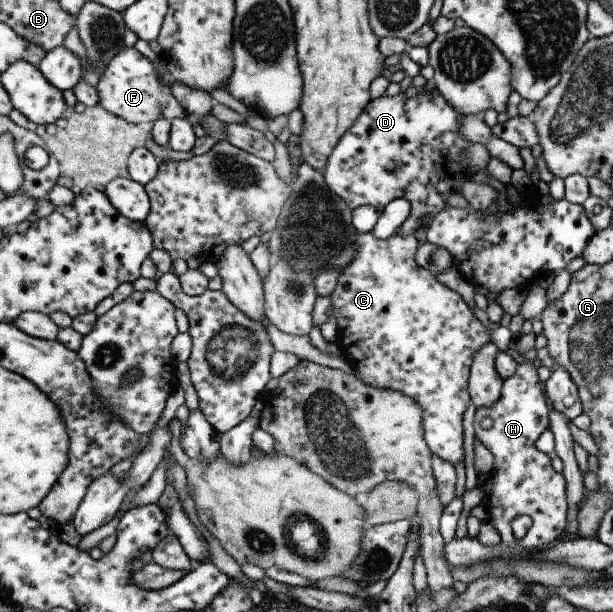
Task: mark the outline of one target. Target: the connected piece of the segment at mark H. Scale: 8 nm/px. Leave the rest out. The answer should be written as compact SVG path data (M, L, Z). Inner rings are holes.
M531 360L518 364L518 369L512 377L503 379L502 395L500 399L490 405L476 410L474 415L475 437L485 445L494 455L494 465L489 471L492 481L492 491L486 494L483 502L490 503L490 519L500 533L502 542L508 547L514 547L516 538L512 532L512 519L518 515L528 515L532 519L532 527L520 540L520 545L528 551L544 550L546 547L556 544L563 537L566 527L566 515L568 515L568 500L566 499L566 478L554 470L548 454L536 448L536 440L550 425L550 403L543 388L543 381L538 376L538 370Z

